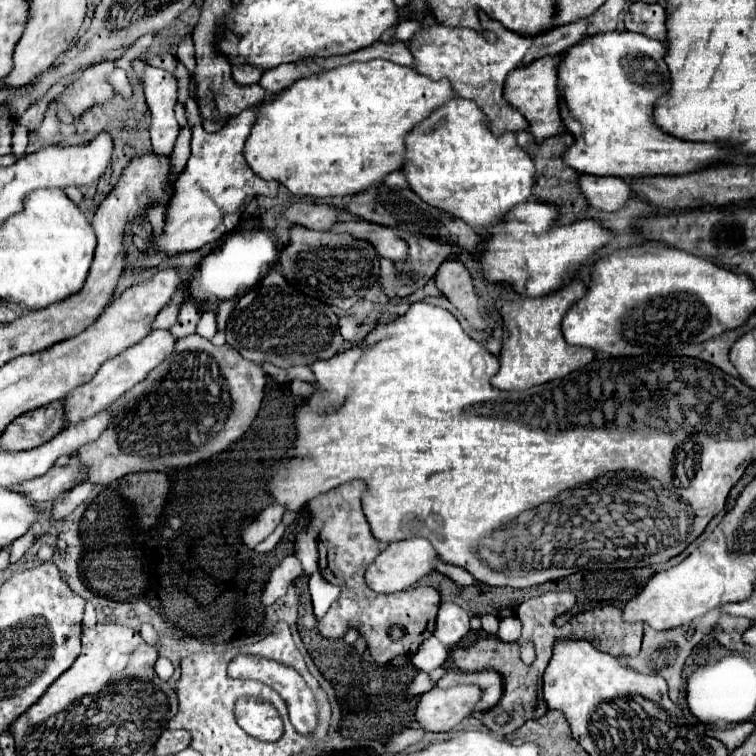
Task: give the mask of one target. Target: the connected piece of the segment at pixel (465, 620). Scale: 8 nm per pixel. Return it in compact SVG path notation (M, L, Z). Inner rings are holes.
M453 602L442 603L439 607L439 616L437 616L437 626L435 626L435 636L447 644L455 646L463 636L469 634L471 616L467 610Z

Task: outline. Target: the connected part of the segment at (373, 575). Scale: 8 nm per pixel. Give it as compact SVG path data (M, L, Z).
M409 538L409 540L401 540L401 542L391 542L375 558L375 562L367 568L365 580L367 580L369 588L375 590L375 592L381 592L381 594L397 592L397 590L413 586L417 580L421 580L423 576L427 576L433 570L437 558L439 558L439 554L431 546L431 542L425 540L425 538Z

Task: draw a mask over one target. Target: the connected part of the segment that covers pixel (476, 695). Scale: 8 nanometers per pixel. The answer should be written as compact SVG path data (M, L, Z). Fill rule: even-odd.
M461 684L447 690L435 686L421 696L415 716L429 732L449 732L471 716L481 696L483 690L475 684Z

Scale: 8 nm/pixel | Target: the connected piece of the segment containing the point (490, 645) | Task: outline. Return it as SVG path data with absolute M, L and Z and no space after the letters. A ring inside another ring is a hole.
M541 628L541 632L535 632L535 630L527 630L521 634L521 640L527 640L535 646L535 662L533 664L525 664L519 656L521 656L521 644L519 642L501 642L499 638L481 638L479 642L475 642L473 646L465 648L465 664L455 664L459 670L463 672L481 672L481 670L495 670L503 676L503 686L505 686L505 692L499 700L499 704L495 708L491 708L481 720L483 724L499 734L499 736L507 736L511 730L523 726L529 718L539 718L547 712L547 706L545 706L545 700L543 700L543 672L539 672L539 656L551 656L549 652L543 654L543 650L547 648L549 650L549 634L553 634L555 628ZM499 714L507 714L507 716L519 716L511 726L509 722L507 724L497 724L495 718Z

